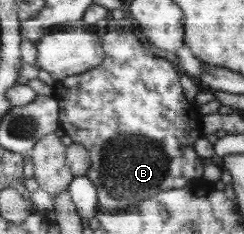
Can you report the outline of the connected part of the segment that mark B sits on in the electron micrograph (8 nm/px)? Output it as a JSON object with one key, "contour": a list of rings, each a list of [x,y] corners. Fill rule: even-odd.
{"contour":[[[113,17],[108,18],[107,32],[100,38],[102,42],[102,48],[104,48],[104,59],[98,67],[86,71],[86,73],[80,73],[77,76],[66,77],[60,81],[55,81],[53,84],[53,91],[51,96],[59,101],[59,127],[72,139],[72,143],[83,145],[88,150],[90,155],[90,167],[86,176],[93,183],[97,190],[97,208],[100,212],[109,213],[123,213],[129,209],[136,208],[142,201],[155,197],[158,193],[169,191],[170,189],[181,189],[187,187],[190,181],[200,179],[203,176],[202,158],[198,156],[196,150],[194,150],[194,143],[202,137],[202,133],[206,129],[206,124],[197,115],[196,104],[188,102],[186,96],[184,96],[184,89],[180,85],[180,68],[176,67],[172,62],[169,62],[165,58],[154,55],[140,42],[140,39],[136,37],[134,33],[133,24],[126,17],[115,19]]]}

